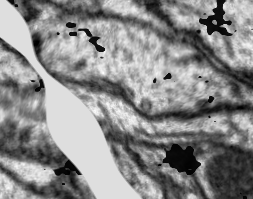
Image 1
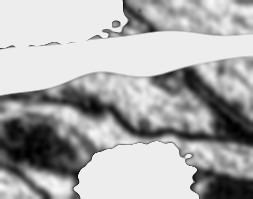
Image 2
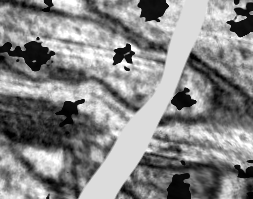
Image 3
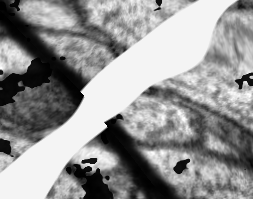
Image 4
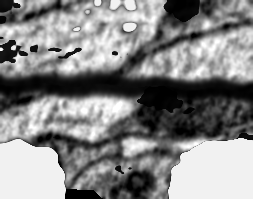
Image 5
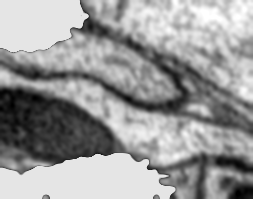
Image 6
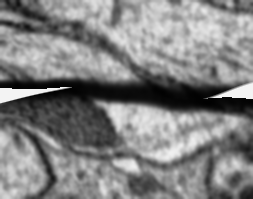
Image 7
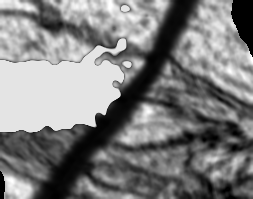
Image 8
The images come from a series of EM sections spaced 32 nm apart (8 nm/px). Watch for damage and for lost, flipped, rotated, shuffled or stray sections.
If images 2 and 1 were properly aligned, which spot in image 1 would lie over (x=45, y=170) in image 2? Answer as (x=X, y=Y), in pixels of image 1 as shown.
(x=29, y=164)

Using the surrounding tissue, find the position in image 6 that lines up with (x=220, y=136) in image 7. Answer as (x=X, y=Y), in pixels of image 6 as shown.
(x=216, y=148)

